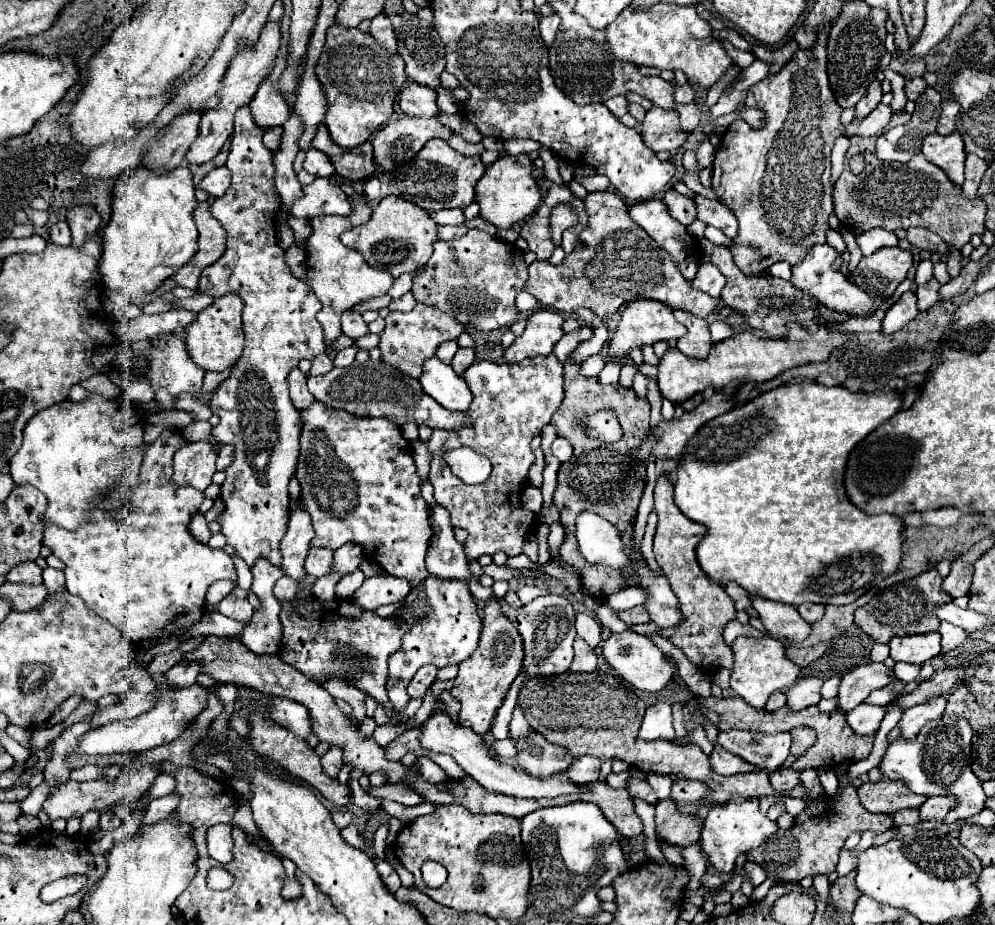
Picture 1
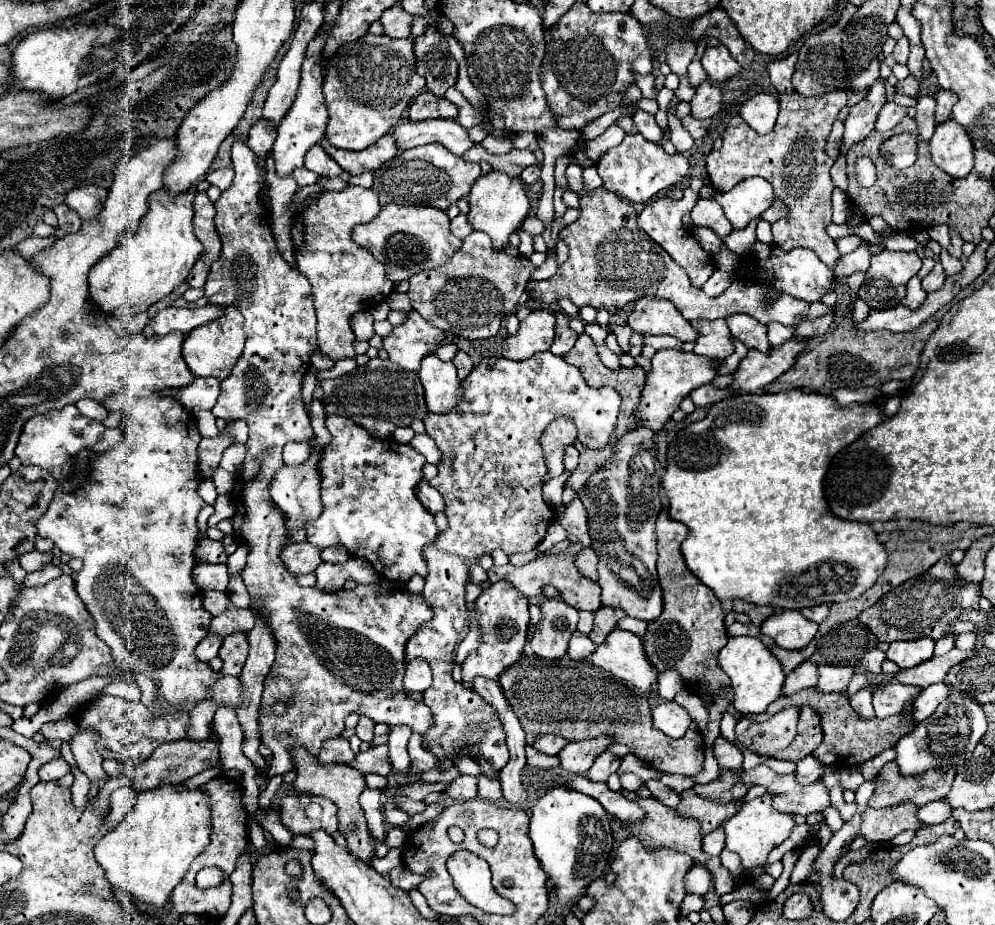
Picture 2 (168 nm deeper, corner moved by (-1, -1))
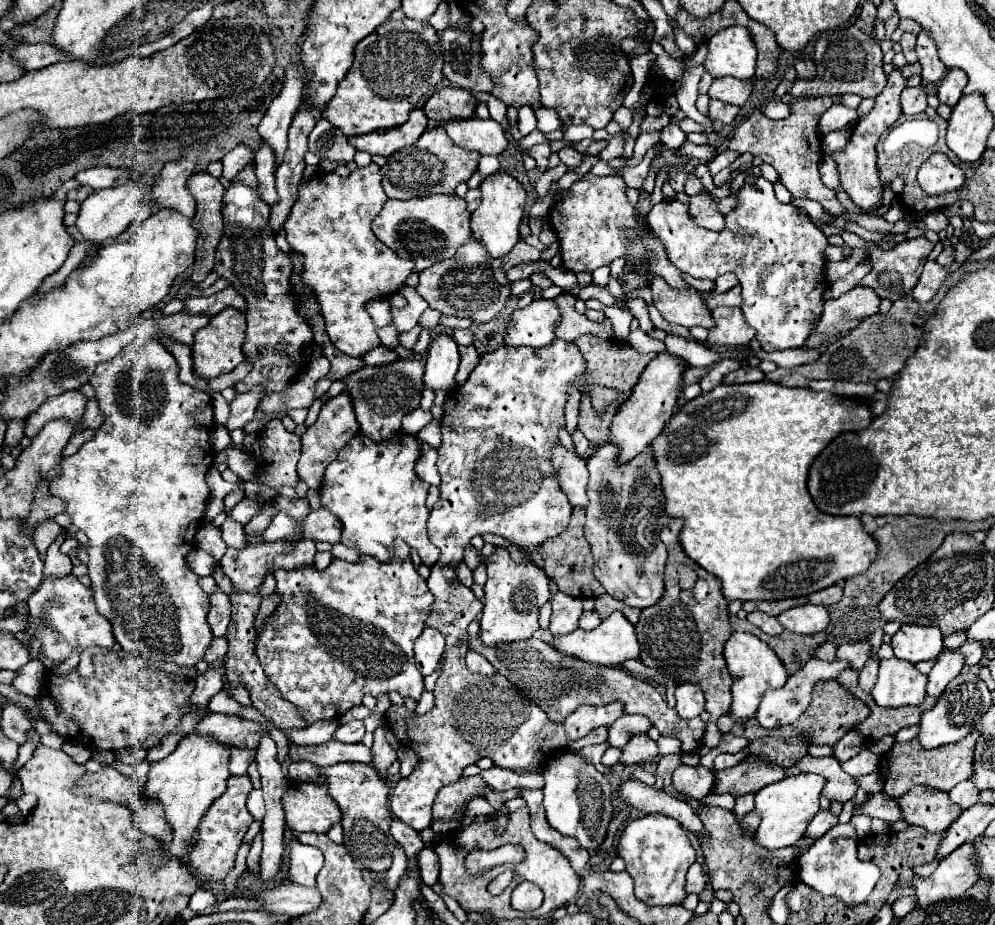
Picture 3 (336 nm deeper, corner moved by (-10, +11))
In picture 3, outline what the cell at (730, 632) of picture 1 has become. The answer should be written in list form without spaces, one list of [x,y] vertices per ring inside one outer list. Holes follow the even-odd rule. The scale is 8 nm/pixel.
[[[752,611],[748,613],[748,621],[754,623],[756,627],[760,627],[764,633],[768,635],[780,635],[784,631],[784,627],[778,623],[776,617],[768,615],[768,613],[762,613],[762,611]]]

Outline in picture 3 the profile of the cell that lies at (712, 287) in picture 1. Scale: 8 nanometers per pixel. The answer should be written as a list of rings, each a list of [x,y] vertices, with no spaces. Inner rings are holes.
[[[732,273],[720,275],[720,277],[716,279],[716,291],[718,291],[718,293],[726,293],[726,291],[732,289],[734,285],[738,285],[738,279],[736,279]]]

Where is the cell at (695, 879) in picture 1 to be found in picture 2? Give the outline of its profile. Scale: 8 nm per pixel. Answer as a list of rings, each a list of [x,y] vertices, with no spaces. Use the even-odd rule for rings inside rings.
[[[717,827],[703,839],[703,851],[709,855],[719,855],[725,849],[725,829]]]

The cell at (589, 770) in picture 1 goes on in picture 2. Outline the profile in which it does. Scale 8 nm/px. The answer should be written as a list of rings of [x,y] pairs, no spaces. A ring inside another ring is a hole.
[[[601,753],[597,759],[595,759],[595,763],[593,763],[593,767],[587,771],[587,777],[591,779],[591,781],[607,781],[609,779],[609,775],[613,775],[617,769],[619,769],[619,765],[621,765],[621,757],[617,757],[617,755],[613,755],[613,753]]]

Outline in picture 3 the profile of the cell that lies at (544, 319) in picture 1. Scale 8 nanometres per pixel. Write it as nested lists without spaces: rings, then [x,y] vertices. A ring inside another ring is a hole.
[[[538,299],[524,309],[512,313],[504,343],[510,347],[546,347],[554,341],[554,331],[560,323],[560,311],[554,301]]]

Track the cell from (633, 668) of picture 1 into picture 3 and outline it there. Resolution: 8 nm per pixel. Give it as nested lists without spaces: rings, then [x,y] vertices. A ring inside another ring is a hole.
[[[614,611],[608,619],[604,619],[598,625],[598,629],[592,629],[592,631],[576,629],[570,635],[554,637],[550,643],[552,643],[552,647],[556,647],[558,651],[562,651],[566,655],[574,655],[574,657],[580,657],[580,659],[596,663],[596,665],[614,665],[614,667],[622,665],[628,659],[640,659],[640,653],[642,653],[634,625],[620,611]]]

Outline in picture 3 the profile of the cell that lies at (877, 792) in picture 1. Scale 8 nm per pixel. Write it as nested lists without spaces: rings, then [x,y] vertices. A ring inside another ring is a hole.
[[[978,731],[970,733],[962,743],[944,745],[938,749],[922,749],[918,745],[918,739],[892,745],[892,749],[886,755],[882,755],[878,763],[878,771],[884,779],[884,793],[892,799],[898,799],[914,785],[926,785],[930,789],[950,791],[956,783],[972,777],[972,751],[976,739],[978,739]]]

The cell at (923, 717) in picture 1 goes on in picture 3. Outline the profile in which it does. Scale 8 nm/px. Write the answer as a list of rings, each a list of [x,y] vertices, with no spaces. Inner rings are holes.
[[[944,651],[944,655],[938,659],[938,663],[932,667],[928,675],[928,695],[940,697],[946,685],[960,673],[964,665],[964,657],[960,657],[954,651]]]

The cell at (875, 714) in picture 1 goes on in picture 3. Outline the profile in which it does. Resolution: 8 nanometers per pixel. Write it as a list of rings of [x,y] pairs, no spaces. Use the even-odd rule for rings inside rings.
[[[868,659],[866,667],[860,673],[860,687],[864,693],[868,693],[868,695],[872,693],[876,677],[878,677],[878,659]]]

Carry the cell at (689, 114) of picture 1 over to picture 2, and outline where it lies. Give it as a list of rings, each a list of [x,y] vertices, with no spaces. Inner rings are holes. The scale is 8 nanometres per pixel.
[[[711,81],[699,85],[693,101],[691,101],[691,115],[697,119],[709,119],[717,115],[723,107],[723,91],[715,87]]]

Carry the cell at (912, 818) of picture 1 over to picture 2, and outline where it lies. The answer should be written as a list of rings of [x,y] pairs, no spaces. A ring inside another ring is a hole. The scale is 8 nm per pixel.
[[[933,801],[933,803],[927,803],[927,805],[919,807],[917,817],[919,817],[921,823],[933,825],[933,823],[943,823],[945,819],[949,819],[951,813],[953,813],[951,805],[947,805],[945,801]]]

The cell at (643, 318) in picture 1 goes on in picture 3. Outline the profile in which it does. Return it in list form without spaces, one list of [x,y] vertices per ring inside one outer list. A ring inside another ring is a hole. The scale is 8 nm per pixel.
[[[654,277],[652,295],[660,315],[670,323],[676,323],[682,327],[700,325],[706,329],[714,325],[714,319],[698,293],[682,293],[682,291],[670,289],[660,277]]]

